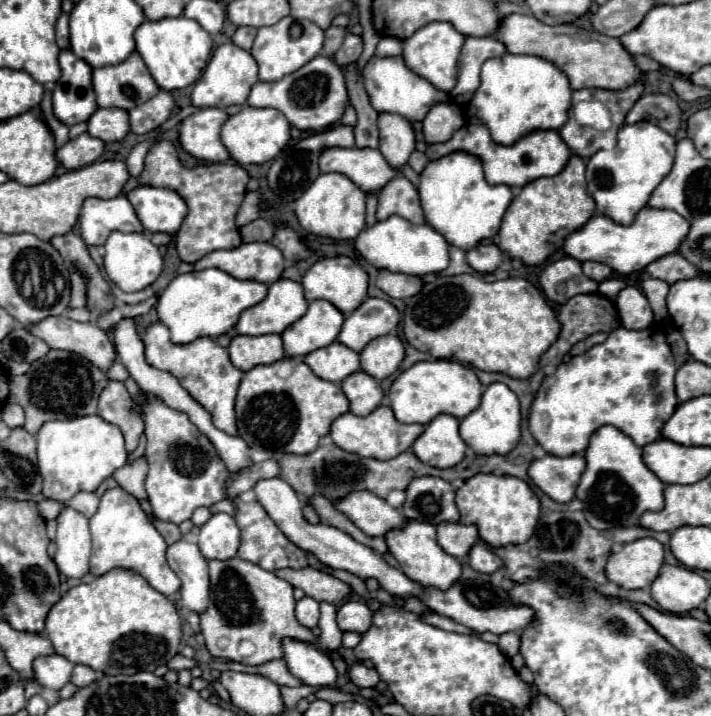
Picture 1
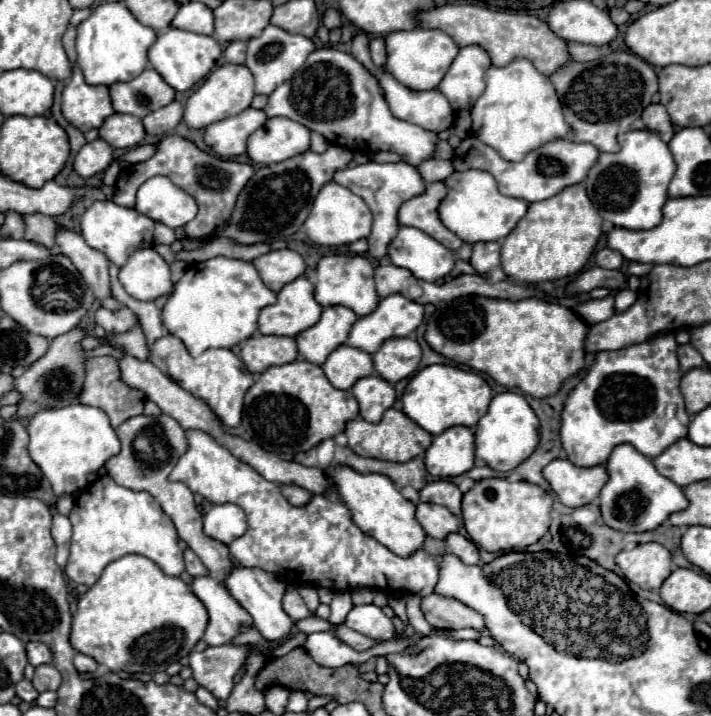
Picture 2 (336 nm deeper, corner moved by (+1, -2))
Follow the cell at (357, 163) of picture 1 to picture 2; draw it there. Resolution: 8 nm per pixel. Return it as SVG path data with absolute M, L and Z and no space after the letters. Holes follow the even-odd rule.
M366 162L366 164L360 164L360 166L354 166L354 168L344 168L344 170L338 170L334 174L334 182L350 188L356 196L360 196L372 216L374 216L374 224L372 224L372 232L368 236L368 244L370 244L370 254L378 260L386 258L386 248L390 244L390 240L396 236L398 232L398 220L396 220L396 212L398 212L398 206L408 200L408 198L414 198L416 194L422 194L426 184L424 180L420 178L418 170L406 162L398 162L398 164L380 164L380 162Z

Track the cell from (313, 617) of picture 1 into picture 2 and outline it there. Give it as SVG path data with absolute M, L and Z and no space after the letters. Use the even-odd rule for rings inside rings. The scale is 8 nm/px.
M288 588L288 590L286 590L284 600L282 600L282 606L284 606L284 612L286 612L294 622L298 622L298 620L304 620L304 618L312 616L312 614L310 614L310 610L306 608L304 600L300 598L300 594L298 594L298 590L296 590L296 588Z

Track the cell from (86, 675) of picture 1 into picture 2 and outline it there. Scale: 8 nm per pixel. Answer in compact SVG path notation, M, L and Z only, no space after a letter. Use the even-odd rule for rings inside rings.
M76 654L76 656L74 656L74 666L76 666L76 670L82 672L82 674L92 674L92 672L98 670L96 660L90 658L90 656L86 656L86 654Z

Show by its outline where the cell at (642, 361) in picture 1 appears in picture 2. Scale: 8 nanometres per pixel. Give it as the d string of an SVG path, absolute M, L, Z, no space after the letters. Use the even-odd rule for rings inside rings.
M672 332L656 334L640 344L632 344L614 352L598 352L594 364L588 368L586 376L568 392L562 408L560 442L566 458L576 466L598 466L604 464L614 446L626 442L632 444L640 454L656 458L672 442L678 442L688 432L690 416L684 410L684 398L680 394L680 366L676 356L678 344Z

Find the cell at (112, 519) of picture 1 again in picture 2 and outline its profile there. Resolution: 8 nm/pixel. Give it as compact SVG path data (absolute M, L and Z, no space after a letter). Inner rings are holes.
M104 476L92 482L78 496L68 518L72 522L74 534L64 572L76 584L92 586L110 562L126 554L140 554L150 558L168 576L180 576L184 572L182 548L178 546L174 524L148 492L128 490L116 484L110 476Z

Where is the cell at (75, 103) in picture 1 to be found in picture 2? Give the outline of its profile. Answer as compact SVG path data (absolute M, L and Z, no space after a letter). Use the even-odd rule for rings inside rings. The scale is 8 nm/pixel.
M72 64L72 78L62 92L62 114L80 132L100 128L102 122L114 114L108 86L86 84L78 64Z

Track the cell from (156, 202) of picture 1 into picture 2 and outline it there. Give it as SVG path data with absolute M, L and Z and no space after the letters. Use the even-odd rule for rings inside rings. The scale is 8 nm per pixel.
M156 176L138 188L136 210L154 222L162 222L168 228L178 228L188 224L196 216L196 200L184 194L170 178Z

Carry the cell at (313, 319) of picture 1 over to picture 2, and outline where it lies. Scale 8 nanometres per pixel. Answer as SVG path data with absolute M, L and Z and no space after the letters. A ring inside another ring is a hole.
M346 306L324 308L320 320L294 338L298 354L312 364L324 364L328 354L346 342L356 318L358 316Z

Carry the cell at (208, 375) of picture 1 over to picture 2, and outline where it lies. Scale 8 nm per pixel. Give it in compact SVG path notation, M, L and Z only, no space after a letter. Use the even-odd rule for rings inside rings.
M166 334L152 344L150 362L158 366L162 374L166 374L184 390L188 390L192 396L204 400L226 426L240 426L244 392L252 386L252 374L246 370L242 360L232 350L210 348L198 358L192 358L184 348L182 340L178 340L172 334Z

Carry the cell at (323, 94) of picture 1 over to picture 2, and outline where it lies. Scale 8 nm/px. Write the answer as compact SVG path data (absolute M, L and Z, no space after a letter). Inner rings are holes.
M330 46L314 50L290 80L282 82L268 96L264 112L268 118L286 116L294 122L300 122L336 146L368 152L392 150L412 166L418 166L424 158L430 158L438 142L436 134L394 118L378 86L378 78L370 76L370 72L350 54Z

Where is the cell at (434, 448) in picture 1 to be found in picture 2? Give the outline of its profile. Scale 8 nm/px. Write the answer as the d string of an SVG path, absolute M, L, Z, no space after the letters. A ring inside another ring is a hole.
M452 426L434 436L424 462L436 478L454 478L468 472L474 466L474 432L468 426Z

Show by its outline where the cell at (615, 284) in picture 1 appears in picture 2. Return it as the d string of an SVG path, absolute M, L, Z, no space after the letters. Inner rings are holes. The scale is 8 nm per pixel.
M606 296L602 300L586 300L576 306L576 314L586 322L586 324L598 324L602 320L608 320L614 314L614 296Z

